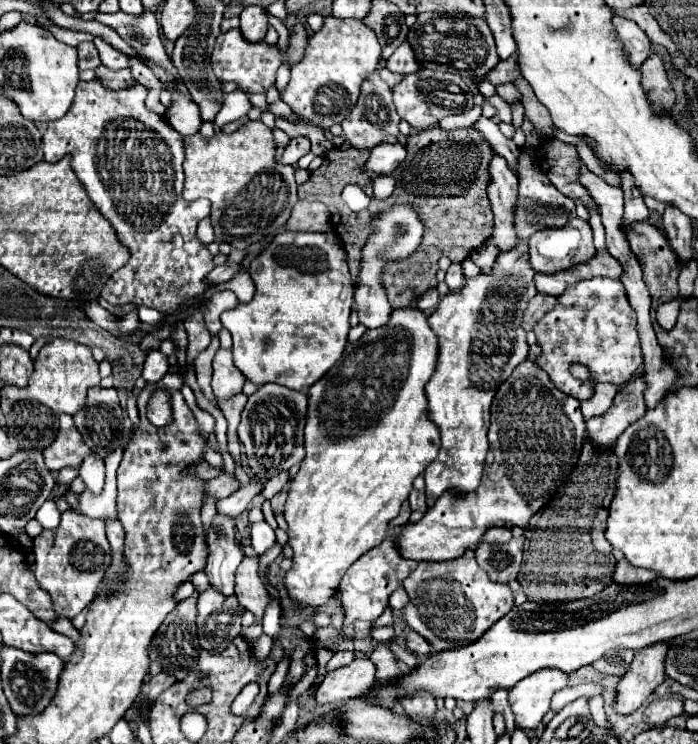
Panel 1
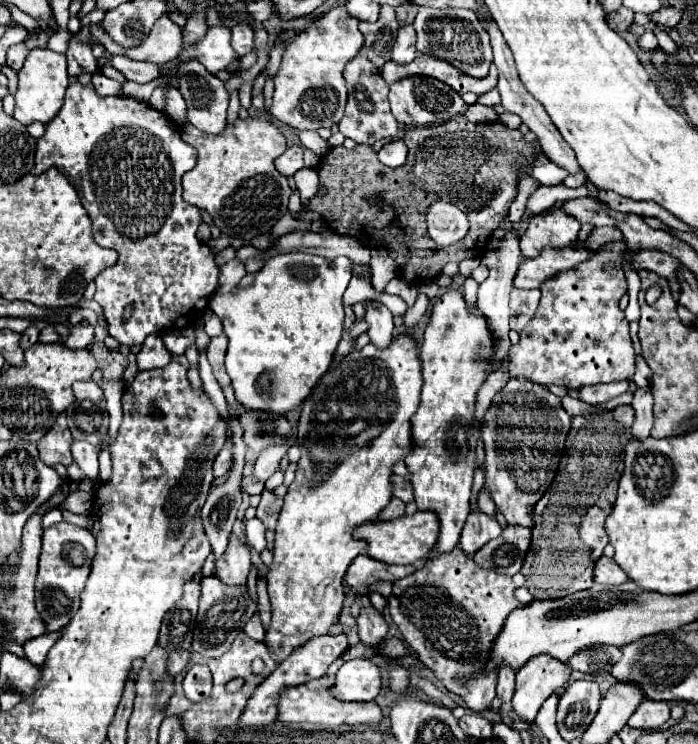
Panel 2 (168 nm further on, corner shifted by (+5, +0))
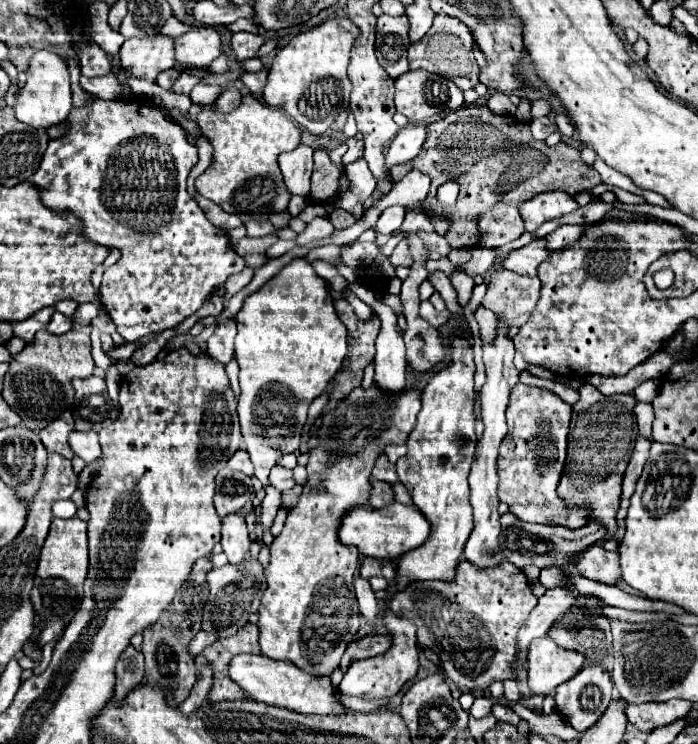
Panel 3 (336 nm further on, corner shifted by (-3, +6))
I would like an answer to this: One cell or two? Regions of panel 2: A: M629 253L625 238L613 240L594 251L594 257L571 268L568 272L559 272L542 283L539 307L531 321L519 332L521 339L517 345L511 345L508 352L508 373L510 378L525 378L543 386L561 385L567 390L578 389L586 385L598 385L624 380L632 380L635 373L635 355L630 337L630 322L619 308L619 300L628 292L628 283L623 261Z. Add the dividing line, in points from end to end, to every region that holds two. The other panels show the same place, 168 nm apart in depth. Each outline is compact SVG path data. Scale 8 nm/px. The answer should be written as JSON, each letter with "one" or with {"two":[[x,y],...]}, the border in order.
{"A":"one"}

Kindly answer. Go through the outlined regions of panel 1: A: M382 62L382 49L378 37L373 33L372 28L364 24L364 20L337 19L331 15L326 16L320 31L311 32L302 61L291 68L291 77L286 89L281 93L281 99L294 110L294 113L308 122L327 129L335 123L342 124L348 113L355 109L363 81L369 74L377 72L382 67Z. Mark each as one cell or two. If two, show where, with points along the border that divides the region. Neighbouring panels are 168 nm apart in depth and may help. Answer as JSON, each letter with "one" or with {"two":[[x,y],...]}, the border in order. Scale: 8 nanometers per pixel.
{"A":"one"}

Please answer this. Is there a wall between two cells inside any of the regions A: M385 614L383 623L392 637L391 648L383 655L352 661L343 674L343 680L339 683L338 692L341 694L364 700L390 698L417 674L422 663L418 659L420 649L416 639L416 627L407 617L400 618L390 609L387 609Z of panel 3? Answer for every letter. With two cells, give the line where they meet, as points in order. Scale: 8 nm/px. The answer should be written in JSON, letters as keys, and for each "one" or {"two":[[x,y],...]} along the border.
{"A":"one"}

